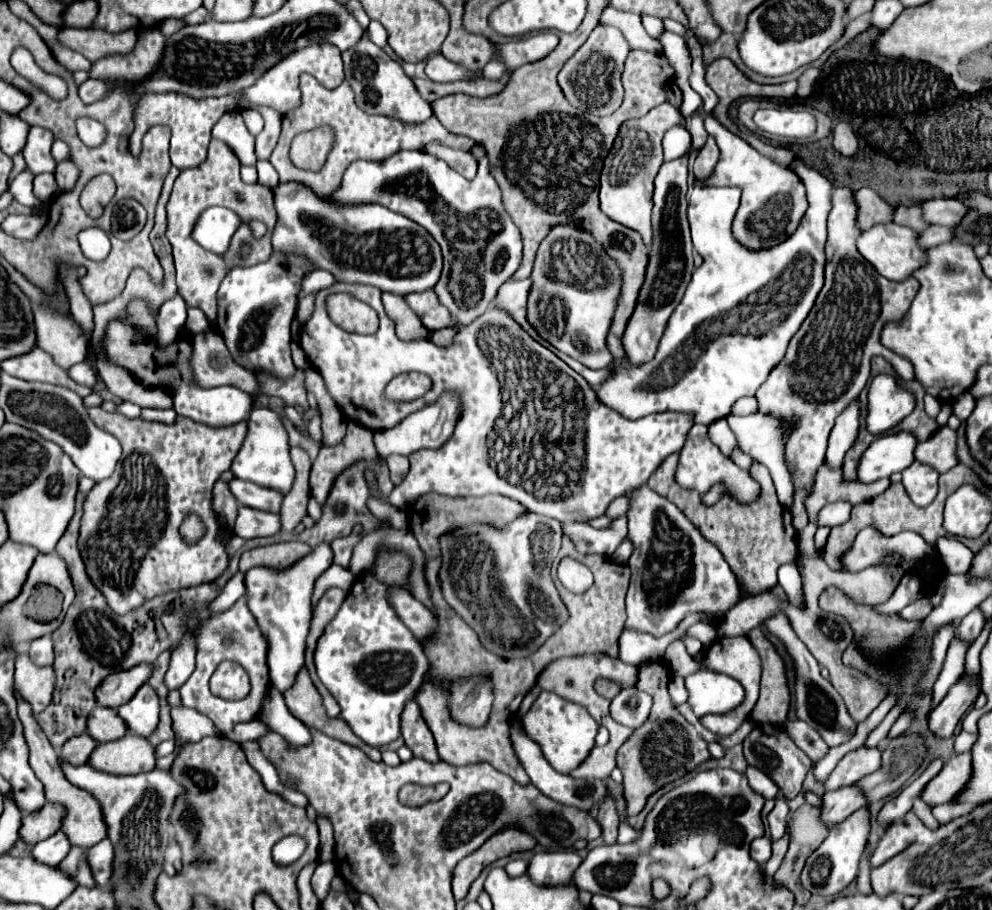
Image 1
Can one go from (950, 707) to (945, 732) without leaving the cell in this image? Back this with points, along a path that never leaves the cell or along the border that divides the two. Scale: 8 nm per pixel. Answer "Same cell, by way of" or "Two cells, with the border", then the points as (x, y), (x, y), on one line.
Same cell, by way of (949, 720)

